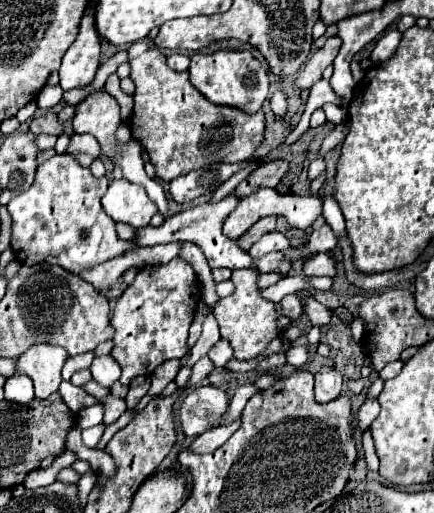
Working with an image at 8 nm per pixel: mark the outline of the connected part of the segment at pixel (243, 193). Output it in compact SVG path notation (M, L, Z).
M281 159L269 161L269 163L261 165L259 169L255 169L249 175L249 179L241 181L235 191L239 193L239 197L247 197L247 195L255 193L259 187L273 187L275 189L281 183L283 175L289 171L289 167L291 165L287 161L281 161Z

